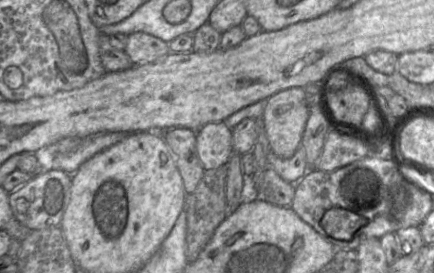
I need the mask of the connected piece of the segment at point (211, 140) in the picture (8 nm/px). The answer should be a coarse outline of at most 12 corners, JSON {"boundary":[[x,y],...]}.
{"boundary":[[224,121],[198,129],[205,171],[225,166],[233,130]]}

